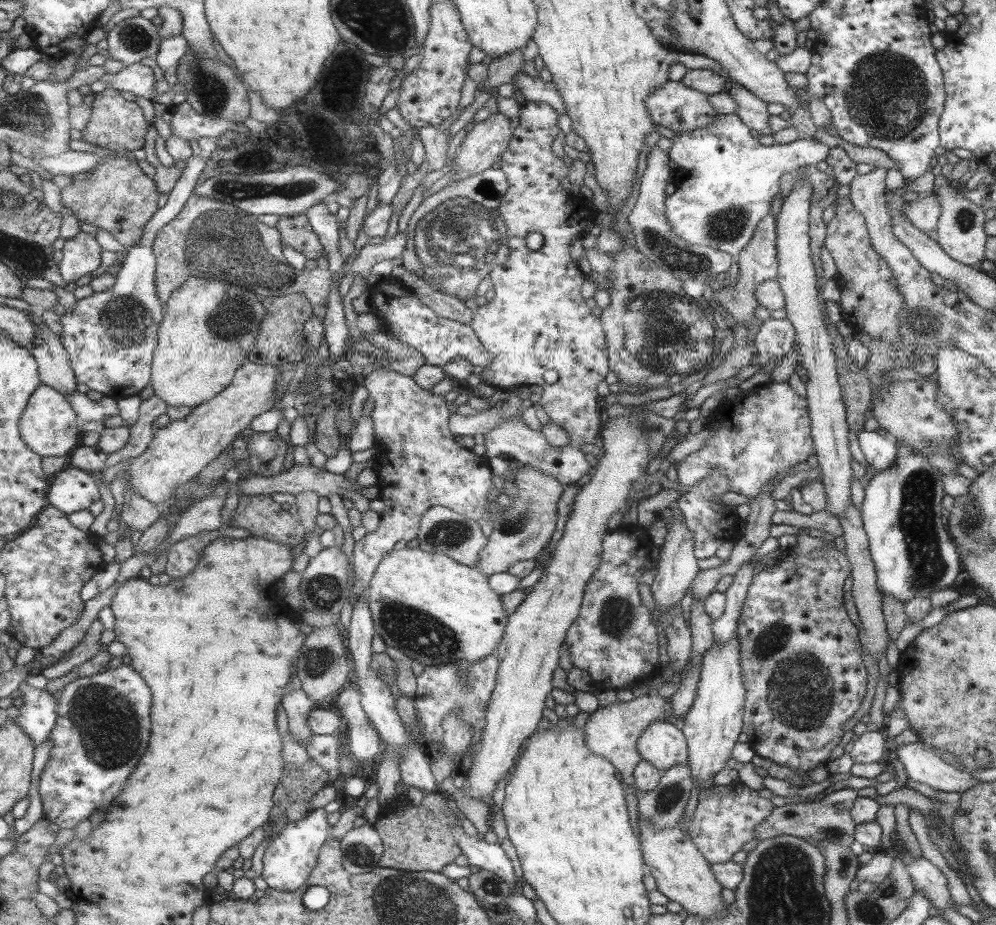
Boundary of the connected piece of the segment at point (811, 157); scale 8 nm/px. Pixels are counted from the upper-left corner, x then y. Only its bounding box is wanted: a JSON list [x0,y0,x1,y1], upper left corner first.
[663,113,829,259]

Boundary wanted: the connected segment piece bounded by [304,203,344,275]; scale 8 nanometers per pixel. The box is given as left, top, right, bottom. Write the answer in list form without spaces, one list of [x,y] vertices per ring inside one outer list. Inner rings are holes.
[[[322,203],[311,206],[304,216],[308,218],[308,224],[316,231],[323,246],[328,272],[337,275],[342,270],[344,261],[339,253],[339,227],[336,217],[327,212]]]

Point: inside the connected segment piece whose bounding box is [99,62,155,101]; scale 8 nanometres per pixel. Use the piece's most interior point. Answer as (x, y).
(138, 79)

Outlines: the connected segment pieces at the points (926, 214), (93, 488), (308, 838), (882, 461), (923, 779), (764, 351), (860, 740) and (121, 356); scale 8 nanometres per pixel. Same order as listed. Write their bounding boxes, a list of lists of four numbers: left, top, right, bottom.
[[902,193,941,234],[48,467,101,515],[261,807,329,892],[856,430,897,473],[897,745,977,792],[751,317,795,365],[847,730,885,764],[59,154,207,400]]

